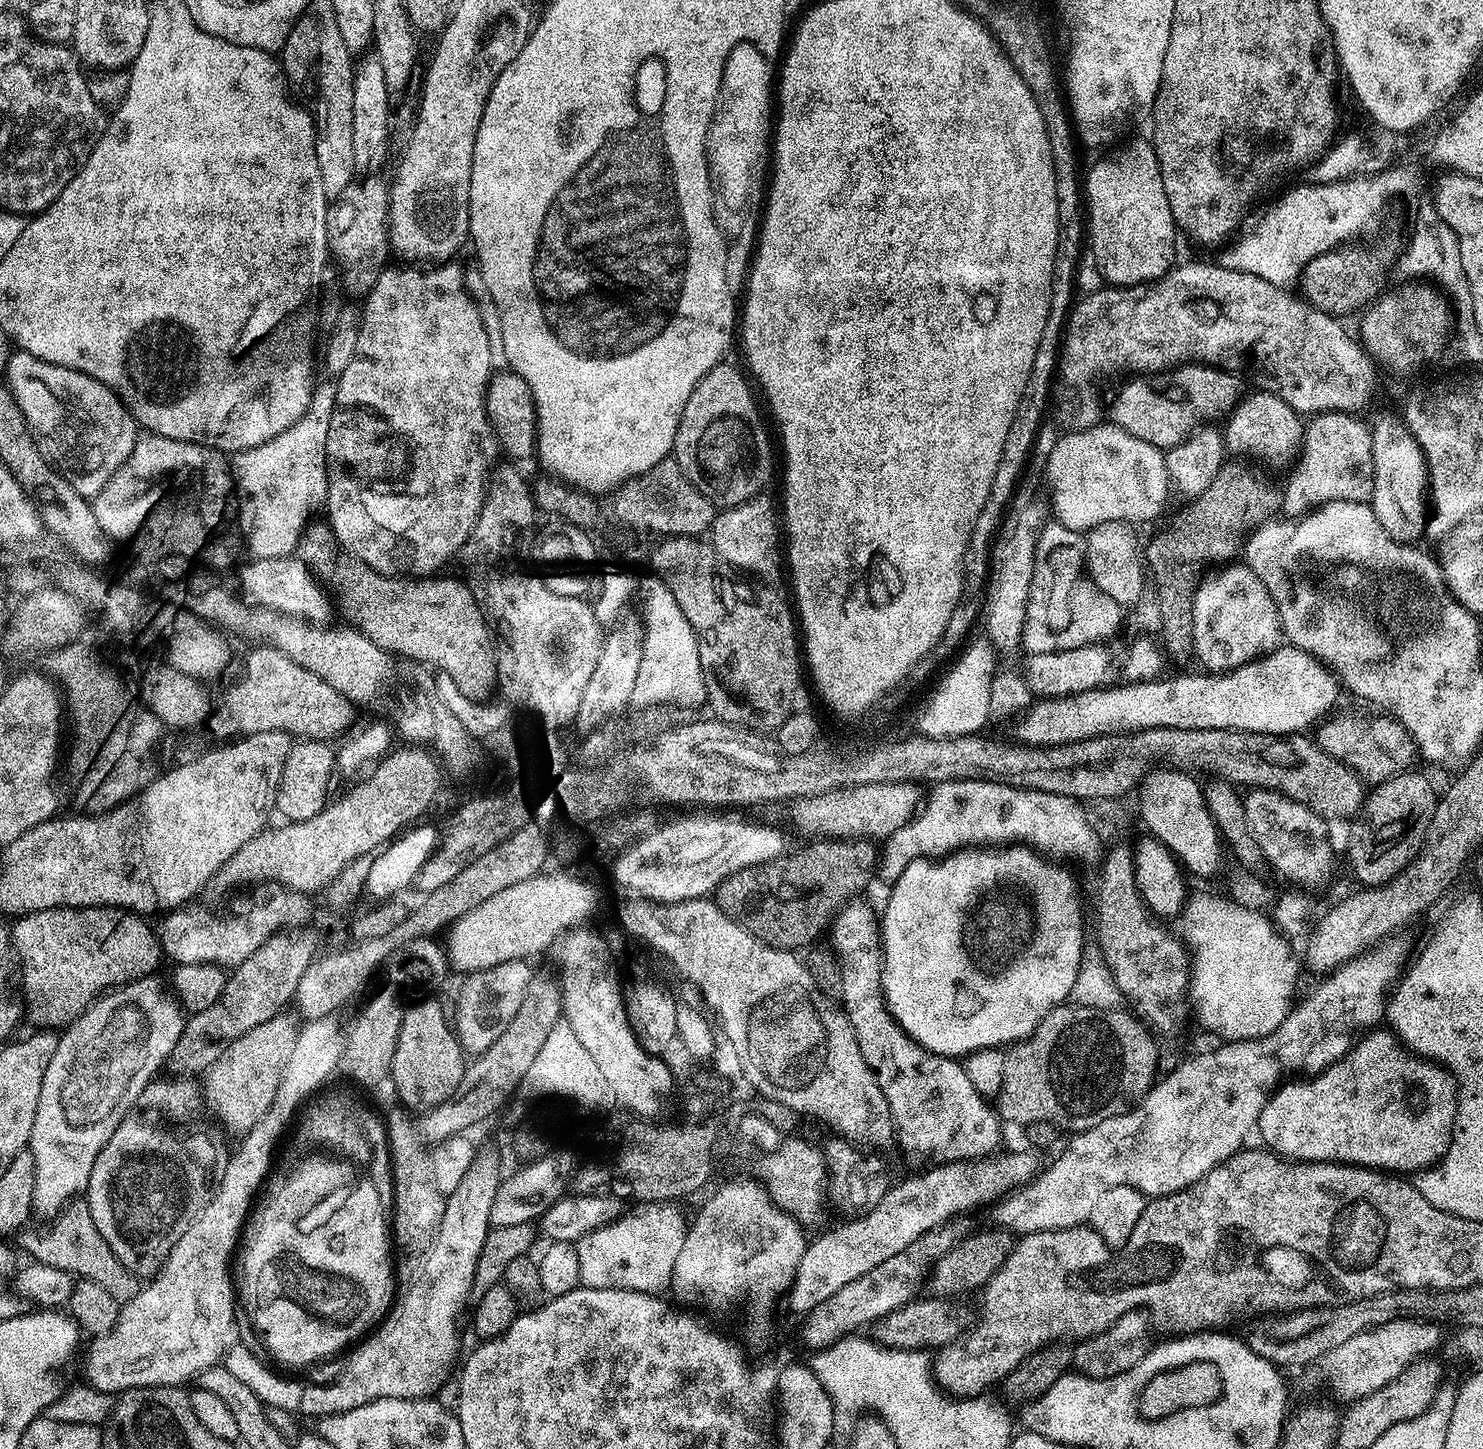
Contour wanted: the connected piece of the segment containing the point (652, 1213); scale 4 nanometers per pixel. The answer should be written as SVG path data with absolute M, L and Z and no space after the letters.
M668 1202L657 1203L647 1209L647 1218L642 1221L603 1224L575 1241L580 1284L585 1288L634 1290L651 1296L667 1293L672 1286L674 1262L678 1262L678 1253L688 1233L683 1214L671 1207L674 1206Z

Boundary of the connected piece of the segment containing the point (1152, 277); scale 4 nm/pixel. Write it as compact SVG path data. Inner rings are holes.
M1147 139L1121 143L1117 152L1104 156L1088 172L1082 192L1086 197L1086 236L1092 239L1092 256L1112 286L1150 284L1161 280L1174 267L1176 236L1178 229L1170 214L1170 202L1166 202L1166 190L1162 190L1162 174L1158 166L1156 149Z

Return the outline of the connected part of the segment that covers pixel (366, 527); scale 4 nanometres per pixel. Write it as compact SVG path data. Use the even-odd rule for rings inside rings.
M444 262L439 266L432 266L429 272L419 272L419 267L416 266L400 266L404 268L392 268L393 266L385 267L384 273L378 278L378 282L372 287L371 292L368 293L366 299L363 301L364 308L362 307L362 315L360 318L360 329L358 330L358 344L356 346L356 353L354 358L350 362L350 366L346 366L346 370L336 380L337 394L336 394L336 410L332 416L332 421L329 426L329 437L326 439L326 454L327 468L328 468L328 495L326 499L326 507L328 506L328 516L326 516L327 523L332 526L332 533L336 535L336 540L342 546L346 546L346 550L350 556L356 556L362 562L366 562L366 566L370 566L378 574L382 574L385 578L428 578L433 574L439 573L440 568L448 559L455 557L463 548L464 544L468 540L468 536L472 533L472 527L476 524L476 519L480 516L480 507L484 501L484 493L486 491L486 477L489 471L488 465L491 464L492 459L498 455L498 445L496 441L496 435L492 431L491 422L488 420L487 410L485 408L485 395L488 390L489 379L494 372L492 367L492 360L494 360L494 354L490 350L490 340L486 334L486 328L482 326L482 318L478 314L476 304L472 300L472 296L469 295L467 288L464 286L464 271L461 265L456 265L456 262ZM420 458L444 458L444 484L442 488L436 488L436 470L432 470L432 466L426 466L426 476L416 476L414 470L424 470L420 466ZM410 480L432 480L434 488L410 488Z

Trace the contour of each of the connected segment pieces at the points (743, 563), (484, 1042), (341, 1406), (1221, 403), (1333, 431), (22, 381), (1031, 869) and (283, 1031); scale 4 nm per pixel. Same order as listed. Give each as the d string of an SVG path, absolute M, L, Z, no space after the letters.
M760 494L747 502L719 511L710 529L710 542L734 568L748 570L749 575L761 581L776 582L772 580L778 579L781 570L784 570L782 532L778 530L780 520L777 509L775 512L774 504L767 496Z
M511 960L463 977L464 985L456 996L454 1031L465 1053L479 1054L486 1051L500 1037L502 1030L510 1026L518 1014L518 1006L522 1006L526 986L534 979L534 972L526 965L524 960Z
M452 1200L452 1208L445 1210L438 1238L434 1238L434 1246L424 1267L420 1269L416 1279L403 1289L404 1297L401 1300L399 1297L393 1303L375 1331L365 1335L351 1349L352 1357L349 1358L344 1373L333 1384L309 1383L304 1387L299 1411L308 1416L323 1418L337 1416L339 1412L354 1410L358 1406L382 1398L422 1400L435 1397L436 1391L447 1382L448 1371L456 1360L456 1347L460 1344L459 1338L456 1337L456 1319L459 1318L468 1296L473 1295L472 1283L478 1266L478 1254L482 1254L482 1242L486 1242L489 1231L488 1213L484 1208L480 1208L478 1212L476 1208L472 1208L472 1204L468 1204L468 1200Z
M1199 362L1182 364L1159 374L1140 374L1128 382L1112 404L1111 423L1161 450L1187 440L1197 431L1196 420L1216 422L1212 420L1223 421L1231 416L1230 406L1236 406L1242 399L1238 377L1231 376L1223 367Z
M1321 412L1307 421L1302 447L1298 459L1291 469L1292 477L1288 485L1283 485L1281 493L1281 511L1289 519L1298 519L1313 512L1331 501L1356 501L1367 503L1374 490L1374 446L1371 427L1356 420L1355 415L1346 412Z
M9 355L6 371L6 386L12 392L44 456L78 494L87 498L95 497L114 471L131 456L138 439L138 425L119 396L94 378L81 376L69 368L57 368L54 364L47 364L30 355Z
M973 846L965 848L961 851L954 852L950 856L943 858L925 858L923 860L915 860L910 862L910 866L906 866L906 870L902 870L900 877L891 885L892 897L888 900L888 924L886 920L886 959L884 962L884 987L886 989L886 999L889 1007L892 1009L893 1015L899 1021L903 1031L915 1037L920 1044L930 1049L934 1054L939 1056L950 1056L953 1058L963 1058L969 1052L976 1052L980 1048L994 1048L997 1046L1008 1046L1013 1042L1023 1041L1030 1036L1033 1029L1040 1024L1043 1018L1051 1008L1058 1008L1061 1004L1069 999L1073 990L1077 987L1076 974L1080 966L1080 954L1082 952L1082 944L1084 942L1084 924L1080 921L1080 900L1076 897L1076 880L1064 868L1059 868L1059 863L1049 862L1041 853L1027 846Z
M287 1014L270 1018L270 1022L254 1026L254 1030L246 1030L242 1038L230 1042L230 1046L226 1046L223 1054L203 1073L203 1103L216 1115L217 1122L226 1131L233 1132L236 1138L243 1137L250 1130L264 1105L268 1104L275 1088L280 1060L293 1048L297 1029L298 1024Z

